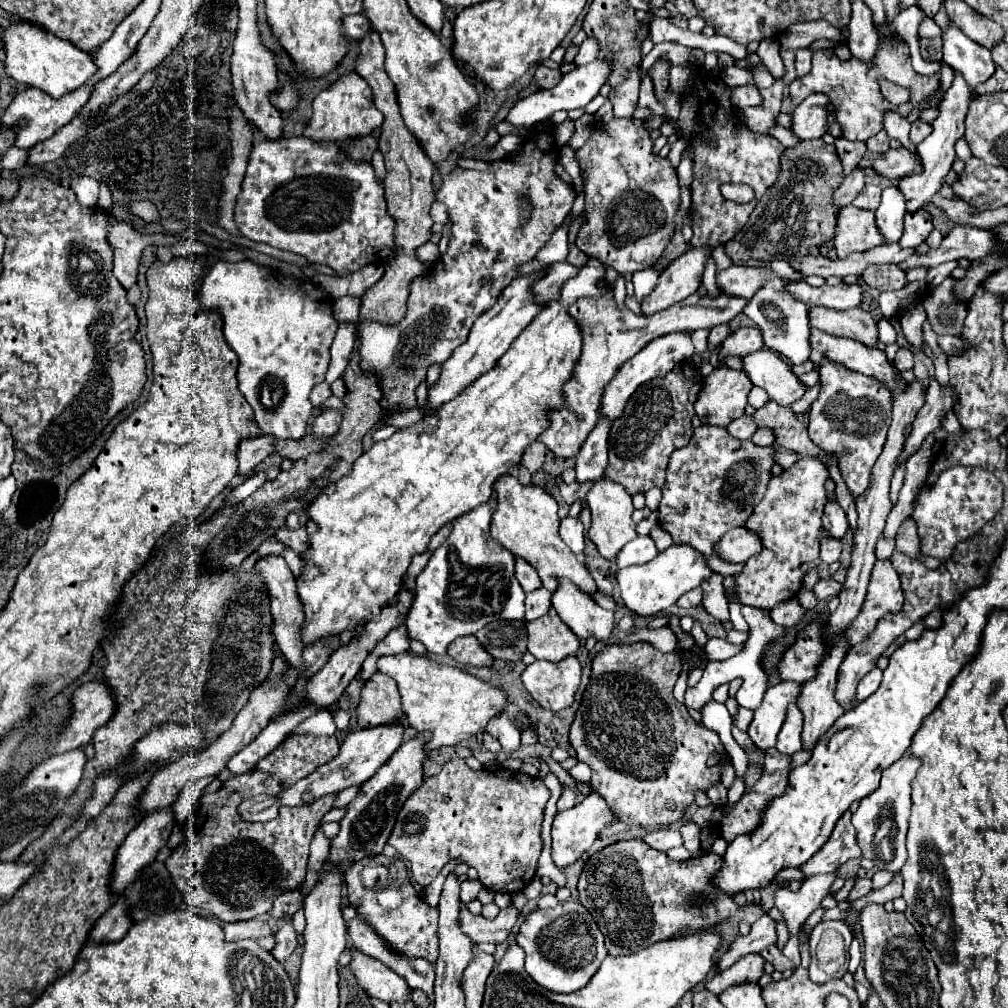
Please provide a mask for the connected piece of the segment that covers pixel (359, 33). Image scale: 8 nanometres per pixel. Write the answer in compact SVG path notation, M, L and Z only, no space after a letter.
M352 14L352 16L342 16L342 28L346 32L346 36L360 40L368 30L370 30L370 22L364 14Z

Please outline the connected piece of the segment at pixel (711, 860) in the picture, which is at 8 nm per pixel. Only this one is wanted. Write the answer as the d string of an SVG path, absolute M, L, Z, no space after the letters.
M624 840L612 846L606 846L598 854L590 856L578 882L580 902L588 908L598 928L604 932L608 954L612 956L634 954L654 942L668 940L682 930L688 930L688 928L698 930L698 928L716 926L728 920L730 916L734 916L738 910L742 910L744 906L738 906L730 894L714 886L712 880L720 872L720 868L722 868L722 858L718 854L704 854L700 858L676 862L676 860L670 860L664 852L650 848L642 840Z

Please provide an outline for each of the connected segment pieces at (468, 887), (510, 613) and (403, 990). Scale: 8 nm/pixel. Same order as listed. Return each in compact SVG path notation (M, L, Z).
M464 880L462 882L462 902L468 904L470 900L474 900L480 890L484 890L482 882L478 882L478 880Z
M488 504L474 508L466 516L460 516L452 524L452 532L446 542L434 550L430 562L416 578L416 598L406 618L408 636L420 640L428 652L446 654L448 646L458 637L474 635L477 629L489 624L490 620L522 620L524 618L524 590L514 576L514 556L502 548L490 536L492 512Z
M352 950L352 964L350 964L354 976L358 978L358 984L372 996L384 1002L398 1002L406 1004L412 996L410 986L402 976L386 968L382 962L364 956L358 950Z

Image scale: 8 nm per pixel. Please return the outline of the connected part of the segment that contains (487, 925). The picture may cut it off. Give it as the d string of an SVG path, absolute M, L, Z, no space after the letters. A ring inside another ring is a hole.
M462 908L462 932L468 932L468 936L472 936L476 944L506 942L516 920L518 920L516 908L500 910L500 914L494 920L486 920L484 916L474 916L468 908Z

